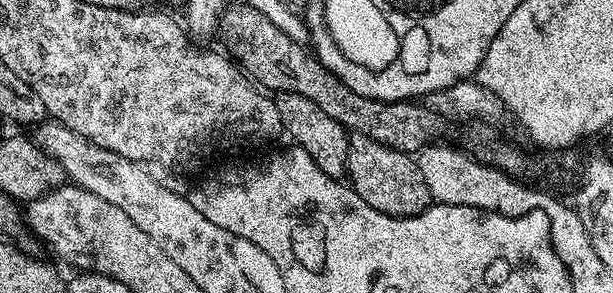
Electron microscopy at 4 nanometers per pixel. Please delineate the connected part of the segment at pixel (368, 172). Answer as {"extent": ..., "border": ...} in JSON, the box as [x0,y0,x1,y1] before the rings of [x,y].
{"extent":[348,135,432,218],"border":[[[354,135],[351,138],[348,183],[356,194],[368,201],[372,209],[389,216],[402,218],[418,215],[432,205],[428,185],[424,183],[424,173],[420,173],[417,158],[388,145],[380,145],[380,141],[372,141],[372,137]]]}

